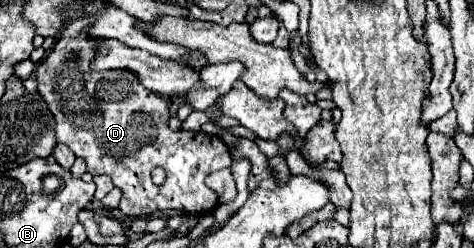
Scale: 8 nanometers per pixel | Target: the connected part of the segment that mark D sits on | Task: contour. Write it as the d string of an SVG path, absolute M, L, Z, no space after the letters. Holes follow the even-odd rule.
M89 18L67 20L65 26L63 26L63 30L61 30L61 34L59 34L59 38L57 38L57 42L53 44L51 52L37 64L37 70L35 70L35 76L37 76L37 82L39 82L39 94L41 94L41 98L47 102L47 106L49 106L49 110L53 112L53 118L55 118L55 134L57 134L57 140L63 142L63 144L67 144L67 146L73 150L73 154L75 154L77 158L83 158L83 160L87 162L87 172L89 172L89 174L93 174L93 176L95 176L95 174L107 174L107 176L113 180L113 184L123 192L123 198L121 198L121 202L119 202L119 210L121 210L125 216L131 216L131 218L149 218L149 216L153 216L153 214L157 214L157 212L163 212L163 210L177 210L177 212L183 212L183 214L189 214L189 216L193 216L193 214L199 216L199 214L213 212L215 206L219 204L219 202L217 202L219 198L217 198L217 192L215 192L215 190L211 190L211 188L205 186L205 178L207 178L211 172L215 172L215 170L221 170L221 168L229 168L229 166L231 166L231 152L229 152L229 148L225 146L225 142L223 142L221 138L209 136L209 134L205 134L205 132L193 132L191 136L190 133L183 132L181 134L182 136L180 136L180 131L174 132L171 130L171 128L167 126L167 122L169 122L169 104L167 104L161 96L157 96L157 94L145 90L145 88L141 86L141 82L137 82L137 78L135 78L131 72L127 72L127 70L93 72L93 70L91 70L93 40L89 40L89 38L87 38L87 32L85 32L89 26L91 26L91 20L89 20ZM157 166L161 166L161 168L167 172L167 180L165 180L163 186L155 186L155 184L151 182L151 170L157 168Z

